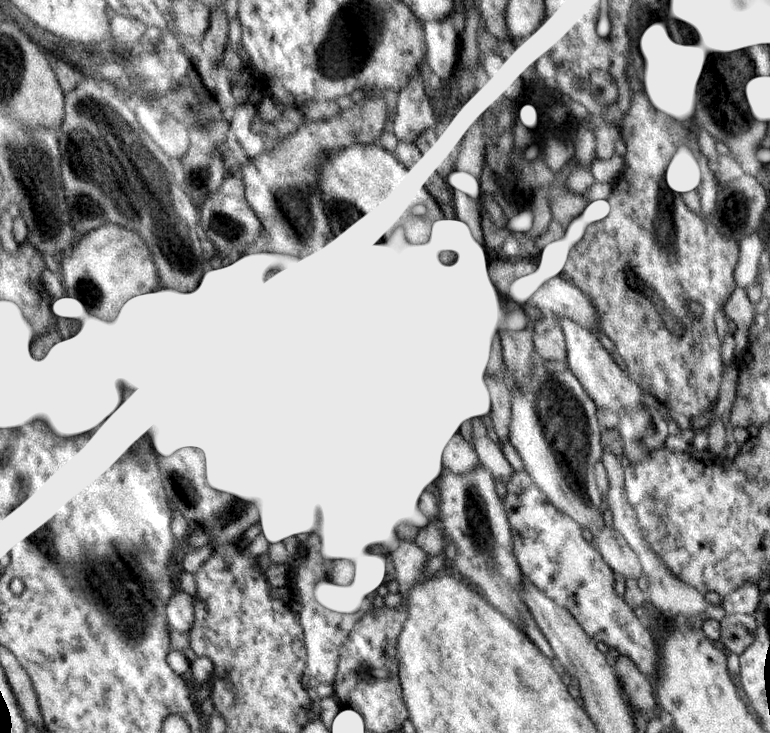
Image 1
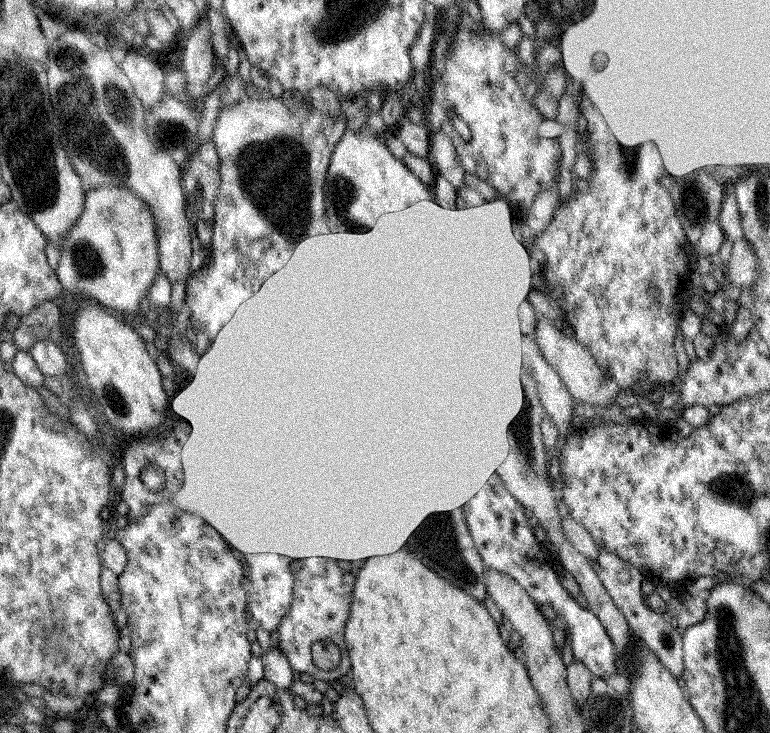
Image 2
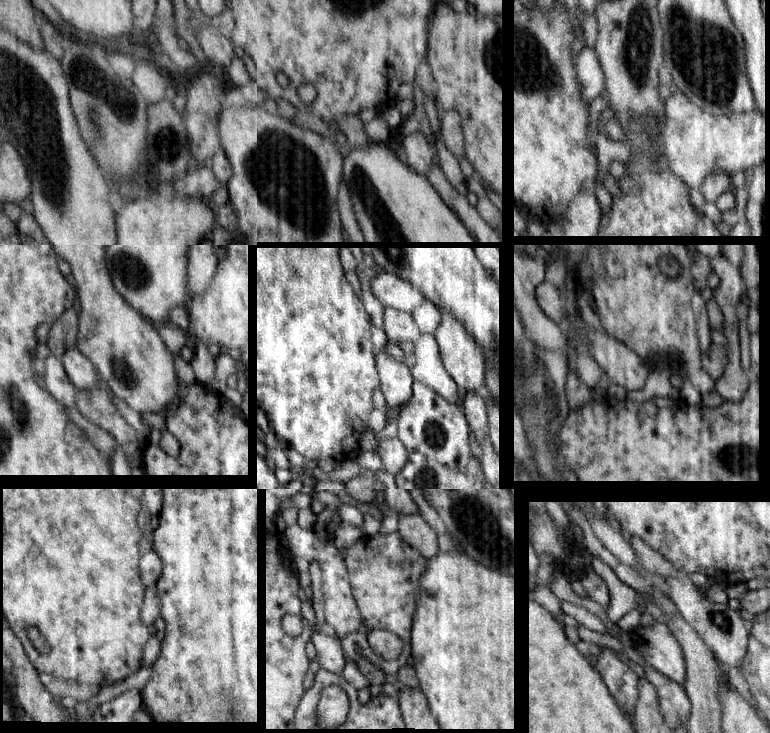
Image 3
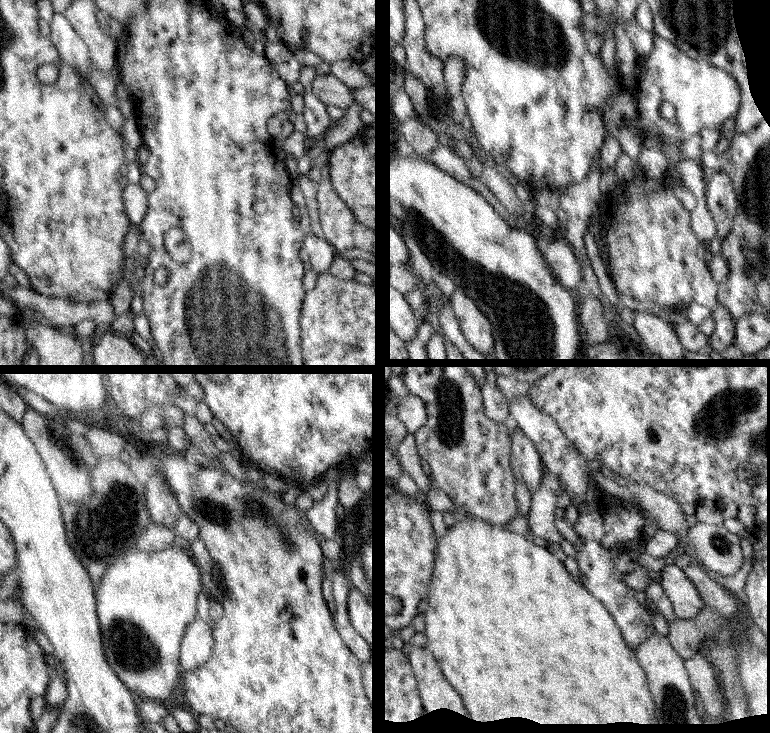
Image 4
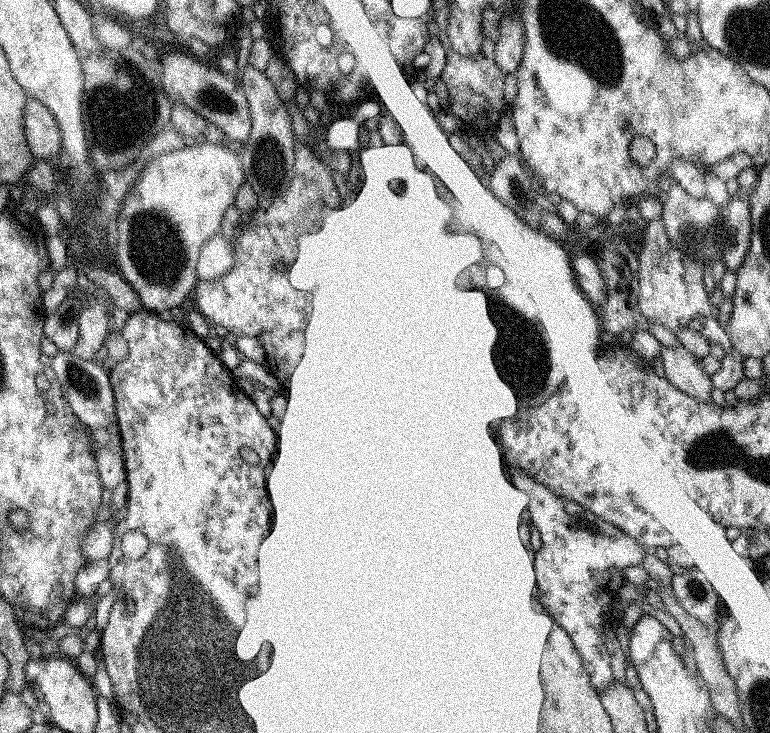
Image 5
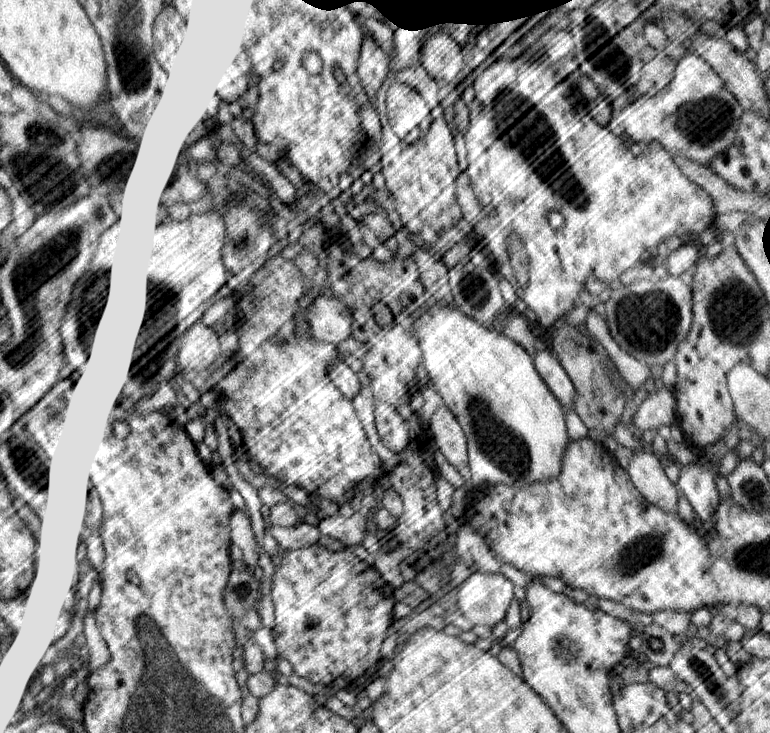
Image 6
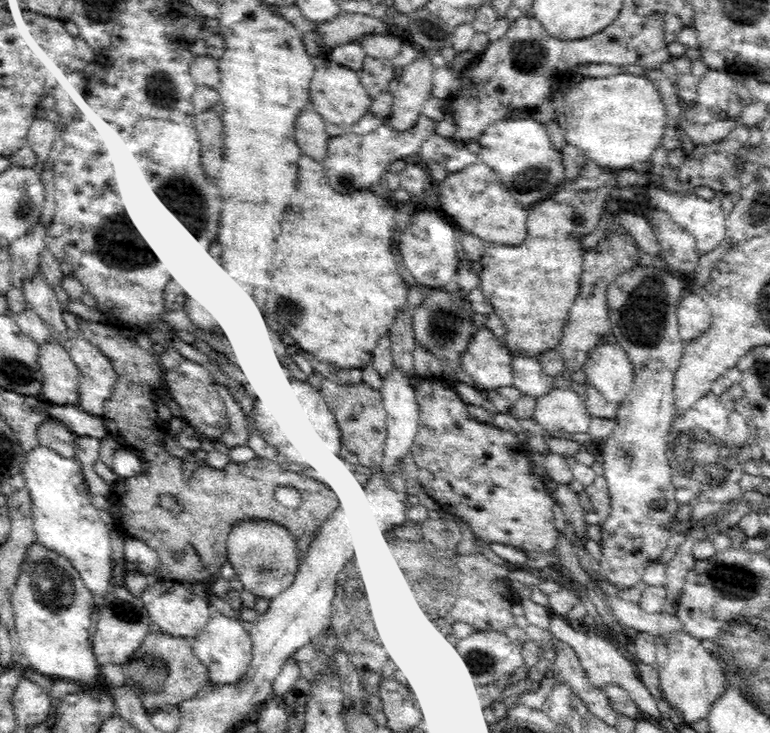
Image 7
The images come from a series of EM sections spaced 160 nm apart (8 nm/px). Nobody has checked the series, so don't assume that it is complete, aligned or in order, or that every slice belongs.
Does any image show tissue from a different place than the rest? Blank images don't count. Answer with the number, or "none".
7

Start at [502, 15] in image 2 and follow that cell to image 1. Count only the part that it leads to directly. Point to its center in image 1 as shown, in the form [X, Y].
[526, 10]

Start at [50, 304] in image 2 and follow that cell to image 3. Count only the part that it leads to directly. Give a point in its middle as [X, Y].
[63, 336]

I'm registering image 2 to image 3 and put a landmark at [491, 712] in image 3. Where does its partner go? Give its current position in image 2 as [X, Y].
[435, 724]

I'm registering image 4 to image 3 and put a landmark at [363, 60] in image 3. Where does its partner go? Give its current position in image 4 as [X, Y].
[332, 404]

